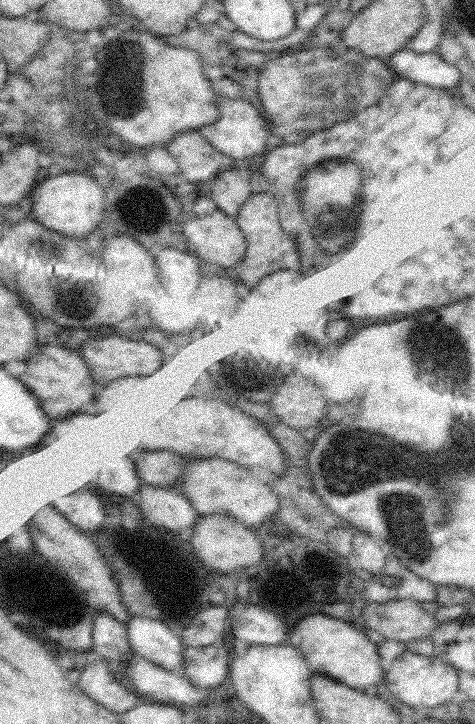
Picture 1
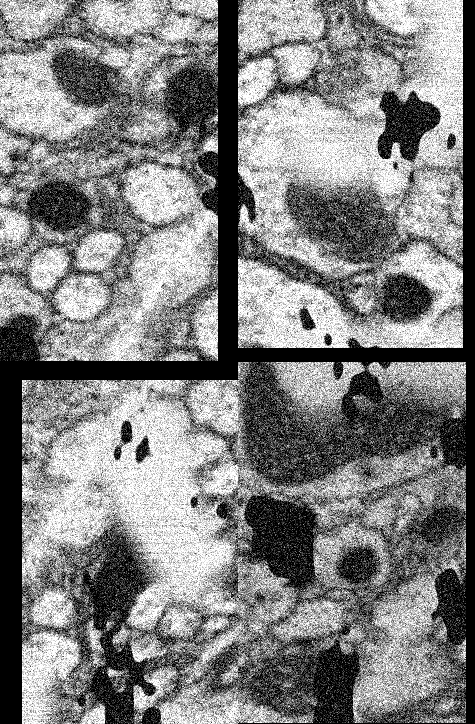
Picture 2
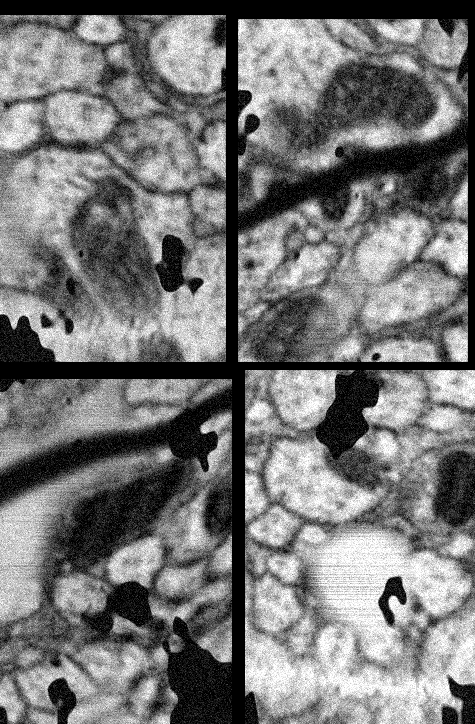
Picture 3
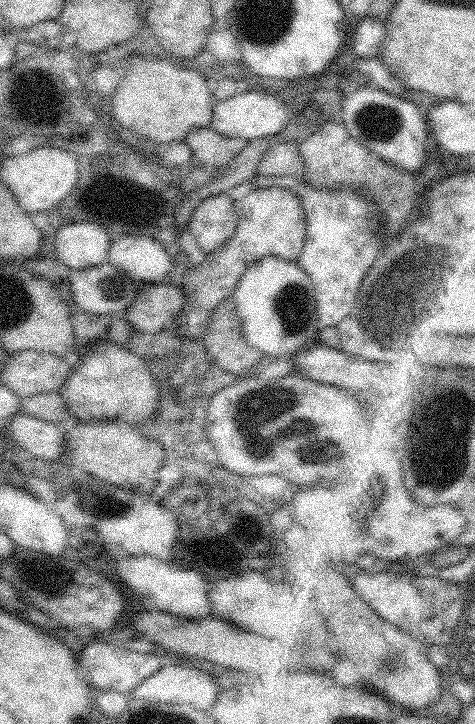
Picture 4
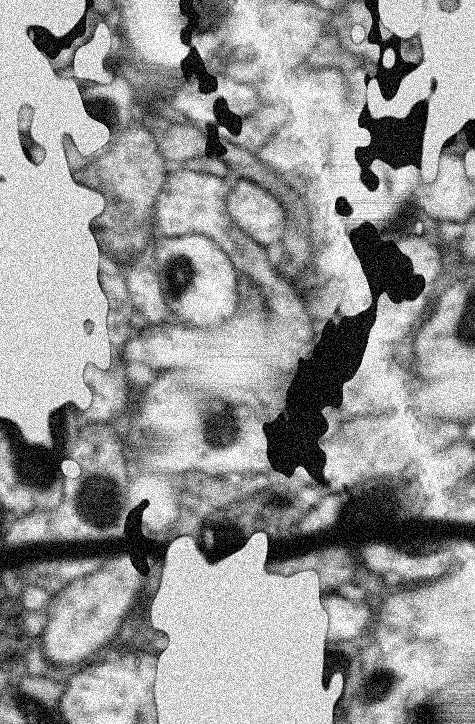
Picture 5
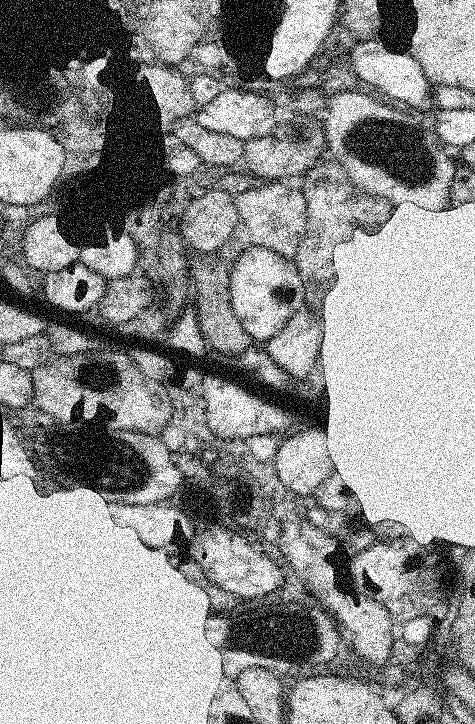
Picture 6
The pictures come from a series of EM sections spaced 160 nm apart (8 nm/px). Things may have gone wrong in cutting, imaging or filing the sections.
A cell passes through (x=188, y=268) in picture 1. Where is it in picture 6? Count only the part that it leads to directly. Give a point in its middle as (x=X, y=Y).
(x=113, y=253)

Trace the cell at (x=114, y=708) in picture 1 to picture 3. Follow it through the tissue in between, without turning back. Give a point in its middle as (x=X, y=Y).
(x=110, y=666)

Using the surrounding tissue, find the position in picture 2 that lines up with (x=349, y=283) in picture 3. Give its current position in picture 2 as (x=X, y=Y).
(x=378, y=629)

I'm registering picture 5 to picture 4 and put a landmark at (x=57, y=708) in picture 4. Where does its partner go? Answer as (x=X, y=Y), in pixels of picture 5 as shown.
(x=407, y=660)

